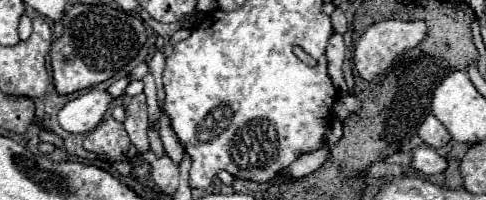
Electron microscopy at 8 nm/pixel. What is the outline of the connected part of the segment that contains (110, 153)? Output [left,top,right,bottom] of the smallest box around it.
[83,117,131,161]

